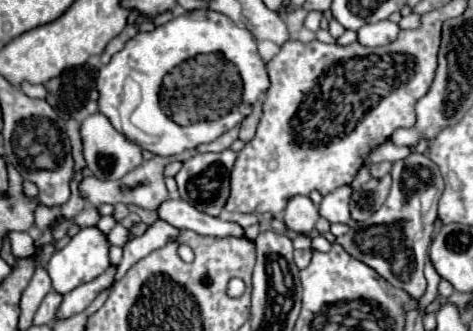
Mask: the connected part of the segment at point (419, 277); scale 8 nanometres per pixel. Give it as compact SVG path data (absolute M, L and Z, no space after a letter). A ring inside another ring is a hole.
M409 153L403 161L395 161L391 175L393 187L381 209L377 209L367 221L351 227L349 233L337 239L337 243L349 255L373 267L393 287L407 291L411 299L419 301L427 287L423 265L427 259L443 181L441 173L437 173L437 165L433 165L433 161L421 153Z

